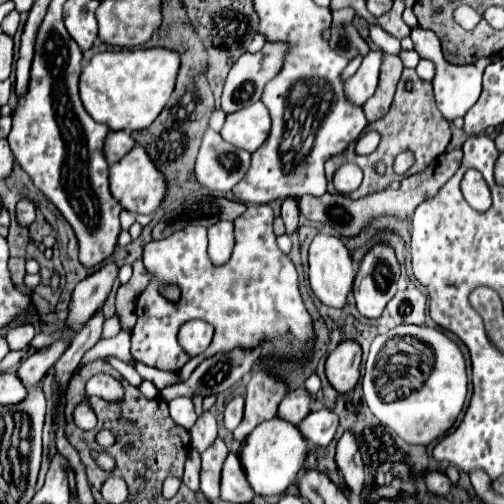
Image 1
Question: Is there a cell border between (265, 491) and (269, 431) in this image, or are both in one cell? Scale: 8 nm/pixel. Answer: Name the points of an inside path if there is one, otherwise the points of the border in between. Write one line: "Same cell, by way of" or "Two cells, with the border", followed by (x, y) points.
Same cell, by way of (263, 461)

